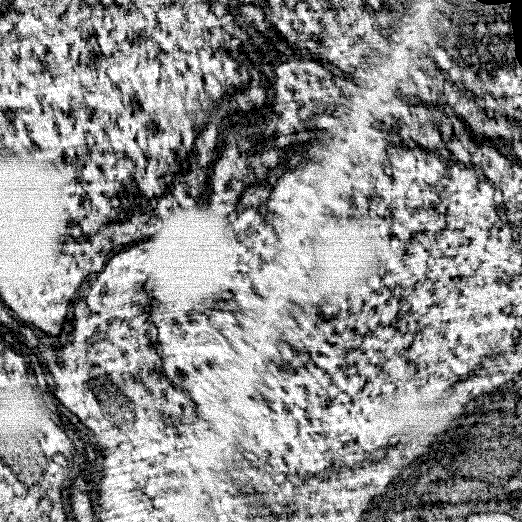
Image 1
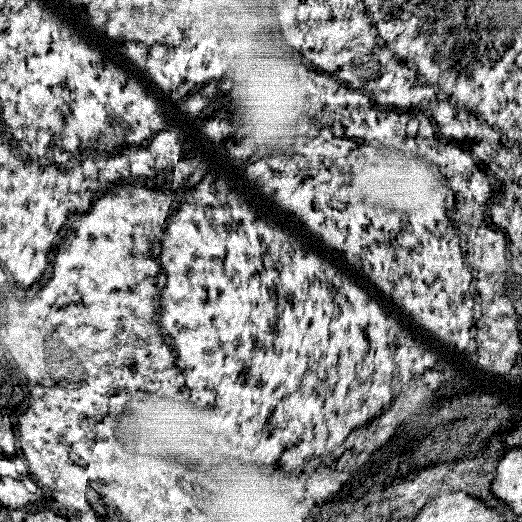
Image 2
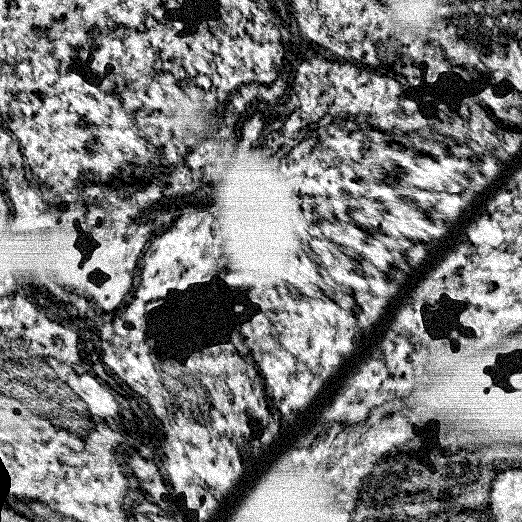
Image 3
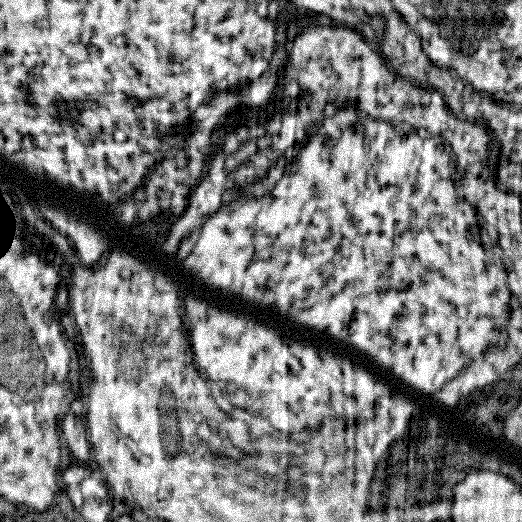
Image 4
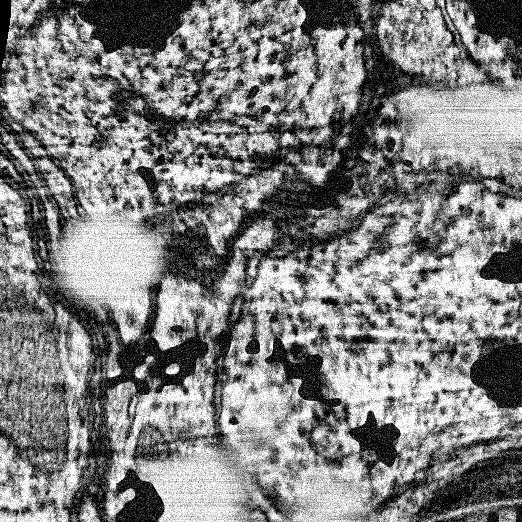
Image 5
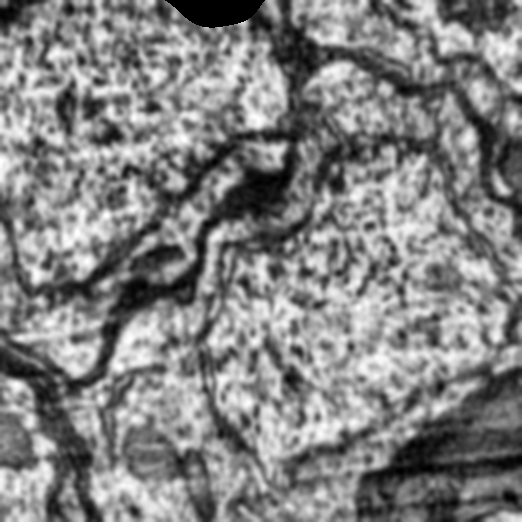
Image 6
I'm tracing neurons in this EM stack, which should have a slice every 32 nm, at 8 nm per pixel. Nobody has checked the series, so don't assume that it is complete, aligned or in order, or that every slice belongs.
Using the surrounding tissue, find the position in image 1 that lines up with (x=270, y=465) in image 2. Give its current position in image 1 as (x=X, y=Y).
(x=325, y=467)

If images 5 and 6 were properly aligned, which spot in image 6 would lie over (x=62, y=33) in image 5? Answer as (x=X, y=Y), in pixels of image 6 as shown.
(x=12, y=37)

